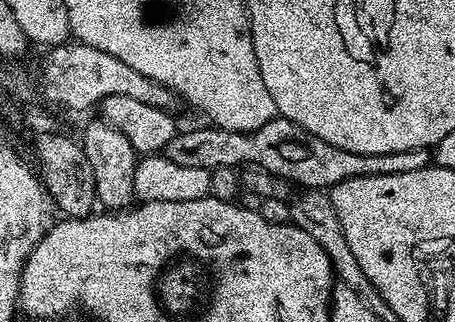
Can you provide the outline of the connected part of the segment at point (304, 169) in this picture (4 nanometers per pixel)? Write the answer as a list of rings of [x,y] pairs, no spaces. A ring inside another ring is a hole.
[[[280,115],[250,133],[208,128],[189,129],[186,133],[185,130],[178,131],[171,143],[167,143],[163,156],[171,163],[177,163],[179,167],[203,167],[210,171],[256,167],[270,173],[272,177],[282,177],[290,186],[322,191],[331,190],[347,179],[373,175],[403,175],[407,171],[425,169],[434,162],[433,149],[391,151],[391,155],[359,155],[355,151],[343,151],[343,147],[323,143],[323,139],[303,131],[303,127]]]

